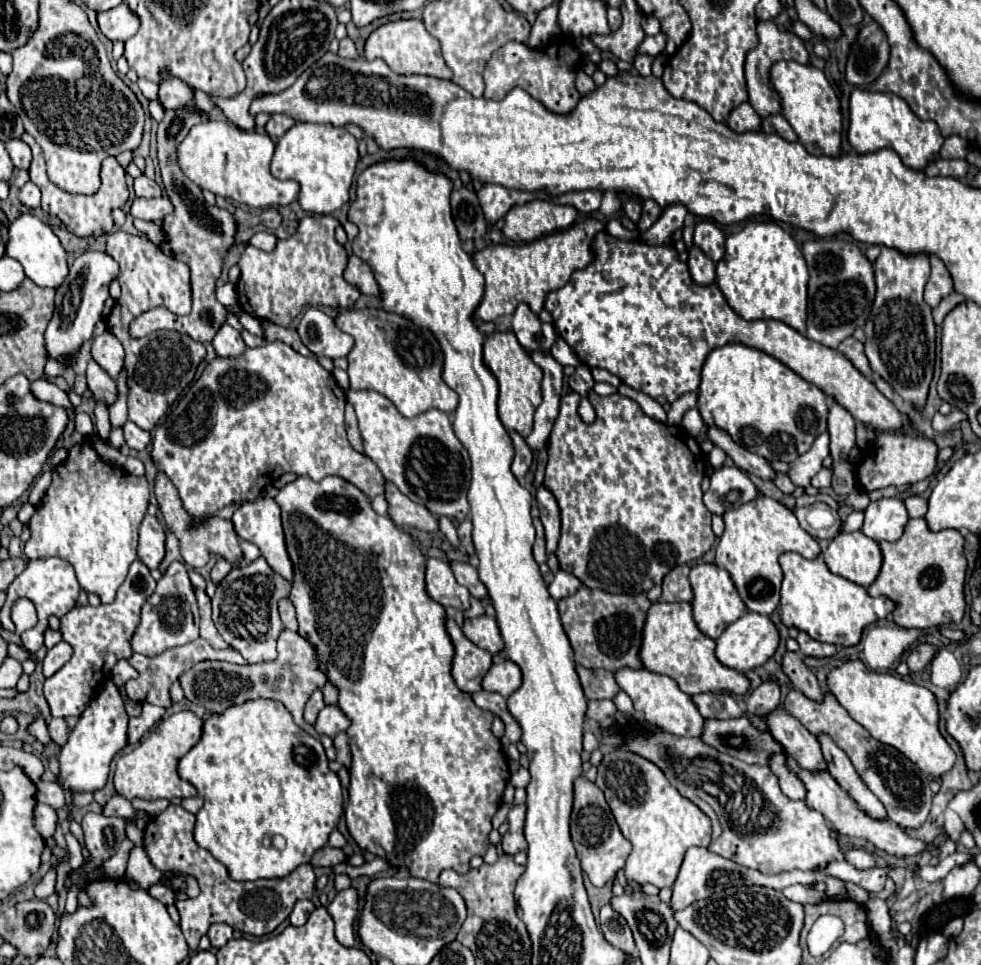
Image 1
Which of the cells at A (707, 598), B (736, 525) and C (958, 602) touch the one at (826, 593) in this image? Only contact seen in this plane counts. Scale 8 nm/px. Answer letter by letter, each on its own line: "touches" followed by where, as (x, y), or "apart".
A: apart
B: touches (783, 571)
C: touches (883, 596)

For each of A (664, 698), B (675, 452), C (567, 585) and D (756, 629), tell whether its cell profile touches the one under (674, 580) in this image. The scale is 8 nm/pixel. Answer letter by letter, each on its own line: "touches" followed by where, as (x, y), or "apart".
A: apart
B: touches (673, 568)
C: apart
D: apart

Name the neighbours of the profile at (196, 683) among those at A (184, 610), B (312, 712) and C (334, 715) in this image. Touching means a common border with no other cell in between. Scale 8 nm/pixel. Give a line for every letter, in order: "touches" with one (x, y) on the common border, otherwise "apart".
A: apart
B: touches (305, 705)
C: touches (322, 734)

